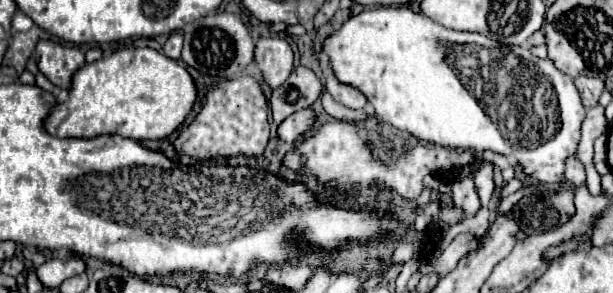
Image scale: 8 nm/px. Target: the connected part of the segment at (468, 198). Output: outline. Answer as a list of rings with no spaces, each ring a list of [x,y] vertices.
[[[460,177],[452,183],[452,197],[450,207],[462,209],[462,219],[474,217],[480,209],[480,201],[474,189],[474,181],[470,177]]]

